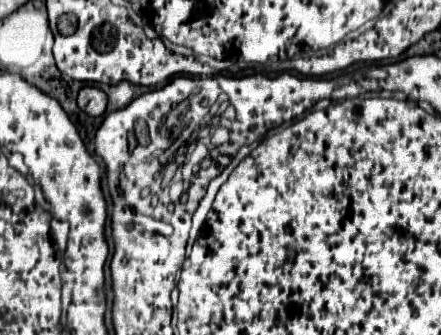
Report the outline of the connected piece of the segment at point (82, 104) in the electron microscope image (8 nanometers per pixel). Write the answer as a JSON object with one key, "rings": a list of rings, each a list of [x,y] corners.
{"rings":[[[84,86],[78,92],[78,108],[90,116],[100,116],[106,110],[106,94],[96,86]]]}

